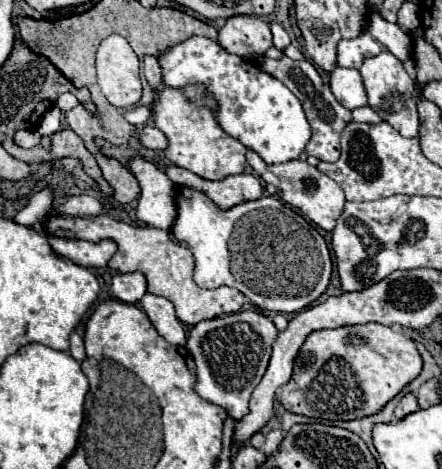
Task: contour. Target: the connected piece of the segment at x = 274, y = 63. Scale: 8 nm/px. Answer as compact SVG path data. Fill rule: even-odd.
M281 56L279 60L269 60L269 58L259 58L259 66L275 76L279 82L283 82L301 102L303 110L305 110L305 116L307 116L307 122L313 130L313 136L311 140L307 142L305 146L305 152L307 156L315 156L323 162L335 162L339 160L339 136L343 132L343 128L351 122L351 112L347 108L343 108L335 98L333 98L333 92L329 88L329 84L325 84L319 76L319 72L315 70L315 66L309 62L309 60L291 60L287 56Z

